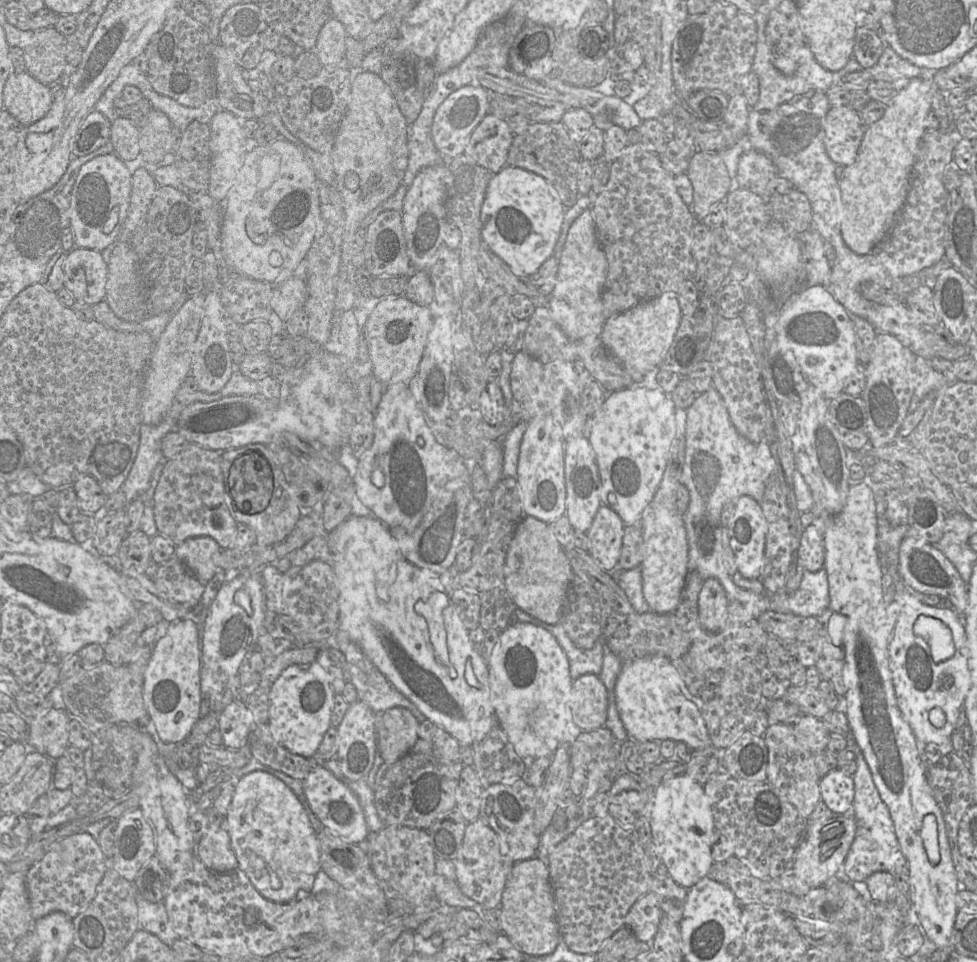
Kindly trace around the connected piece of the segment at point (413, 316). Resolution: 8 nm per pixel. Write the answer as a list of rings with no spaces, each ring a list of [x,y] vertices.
[[[403,294],[386,297],[376,305],[365,324],[372,375],[384,385],[408,384],[417,375],[433,319],[430,306],[418,305]]]

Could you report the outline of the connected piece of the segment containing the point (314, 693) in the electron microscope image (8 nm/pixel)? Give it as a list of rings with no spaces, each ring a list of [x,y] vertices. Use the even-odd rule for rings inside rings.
[[[319,662],[290,665],[272,683],[268,726],[276,742],[293,754],[311,758],[318,753],[326,731],[331,726],[334,692],[327,668]]]

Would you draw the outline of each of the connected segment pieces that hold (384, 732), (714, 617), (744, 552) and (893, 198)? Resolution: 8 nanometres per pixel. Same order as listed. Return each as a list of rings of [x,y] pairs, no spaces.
[[[393,707],[376,713],[381,756],[386,764],[393,764],[415,744],[419,721],[404,707]]]
[[[715,578],[703,581],[699,593],[699,622],[709,633],[720,632],[727,620],[729,600],[720,582]]]
[[[749,496],[735,501],[735,511],[728,525],[729,547],[740,573],[750,580],[760,579],[768,525],[760,503]]]
[[[915,77],[900,85],[883,116],[866,128],[854,163],[844,167],[839,179],[841,234],[845,244],[857,255],[867,255],[877,249],[906,201],[917,148],[925,132],[925,119],[937,90],[933,79]]]

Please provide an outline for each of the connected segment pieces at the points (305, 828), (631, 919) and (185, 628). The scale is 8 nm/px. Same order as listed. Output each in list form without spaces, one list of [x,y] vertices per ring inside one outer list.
[[[253,771],[236,782],[225,828],[240,868],[266,899],[289,903],[312,892],[320,869],[317,833],[302,802],[282,780]]]
[[[647,892],[629,909],[625,917],[625,926],[631,930],[638,940],[651,943],[662,916],[663,913],[656,895]]]
[[[189,619],[170,622],[167,632],[153,646],[143,679],[143,700],[152,729],[164,743],[184,742],[200,719],[201,641],[198,625]]]

